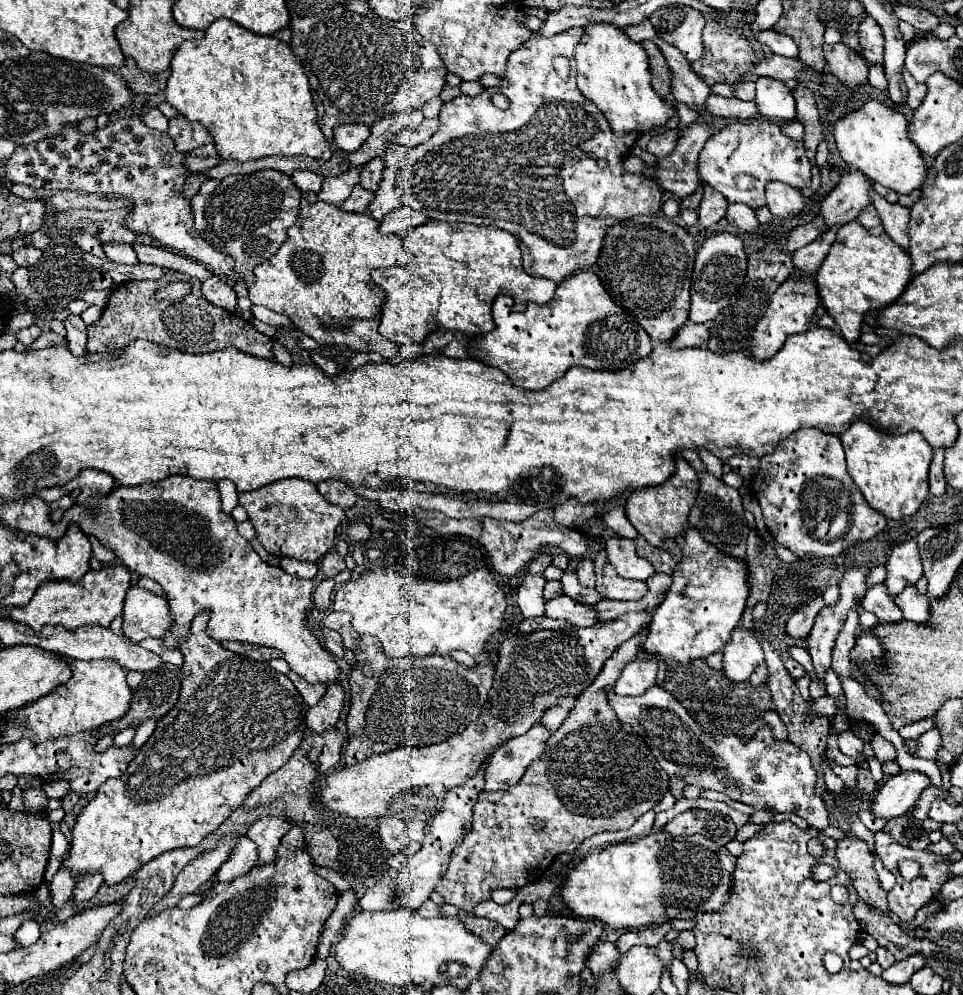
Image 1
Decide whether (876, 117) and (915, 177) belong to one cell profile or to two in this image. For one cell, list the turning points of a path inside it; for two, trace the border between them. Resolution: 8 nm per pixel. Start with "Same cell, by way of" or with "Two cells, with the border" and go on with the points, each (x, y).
Same cell, by way of (889, 148)

